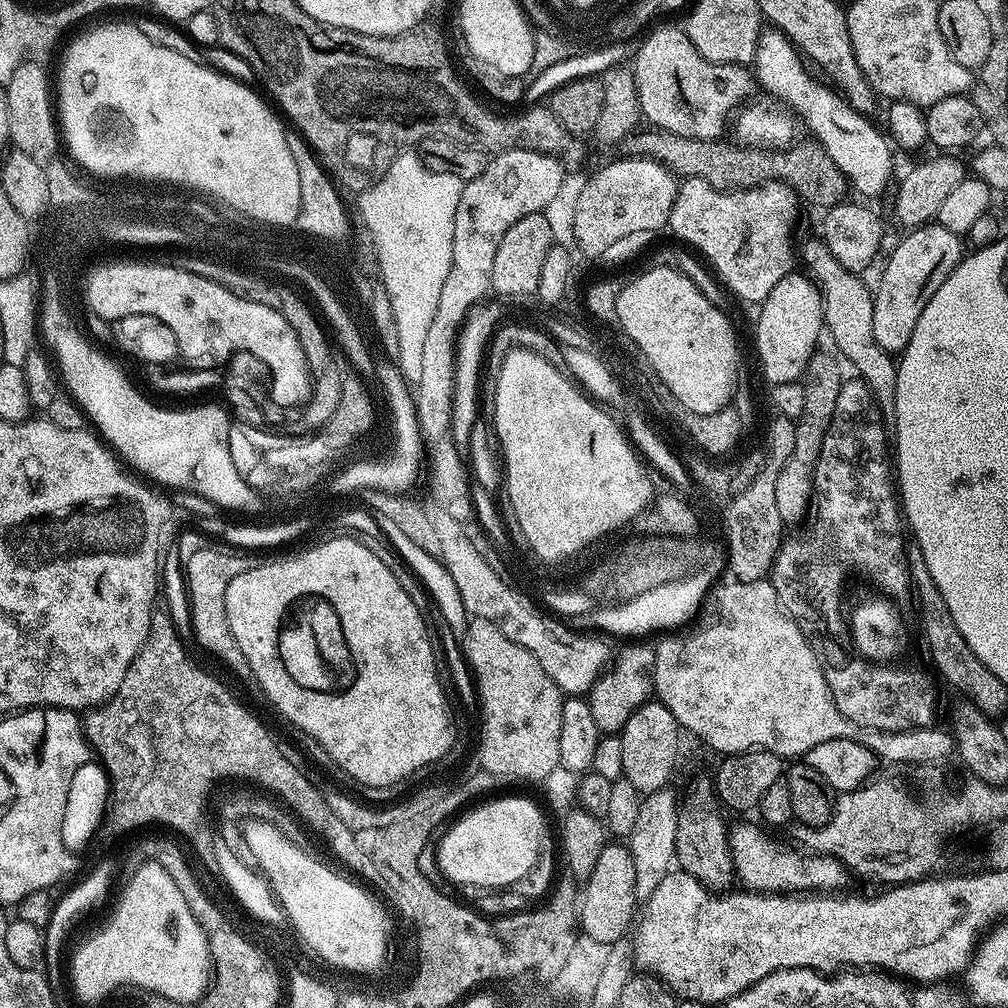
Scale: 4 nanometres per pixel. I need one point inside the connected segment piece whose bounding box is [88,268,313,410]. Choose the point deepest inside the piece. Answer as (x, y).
(205, 317)

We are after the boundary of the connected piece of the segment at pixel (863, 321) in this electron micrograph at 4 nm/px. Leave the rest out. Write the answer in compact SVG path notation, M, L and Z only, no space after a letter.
M816 242L816 244L812 245L810 248L810 251L807 252L806 254L806 260L808 263L810 263L810 274L812 278L816 281L816 283L820 287L821 291L821 296L824 297L824 320L825 320L825 327L827 328L828 334L831 334L837 348L840 350L839 355L843 358L843 356L856 368L857 372L855 372L861 379L864 379L864 381L868 384L868 387L872 389L872 393L874 393L876 401L879 402L879 408L880 412L882 413L884 417L884 425L886 426L888 432L890 434L895 433L896 431L896 420L897 420L897 414L896 414L896 392L897 392L897 363L893 360L893 357L891 356L891 353L888 353L880 346L878 346L874 342L874 334L873 334L873 293L871 292L870 288L867 288L867 286L861 281L863 280L857 273L852 273L832 254L830 254L829 250L827 247L823 245L823 243Z

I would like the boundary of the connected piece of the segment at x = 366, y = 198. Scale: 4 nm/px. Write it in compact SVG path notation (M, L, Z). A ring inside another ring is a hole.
M405 150L382 174L382 178L359 193L360 216L373 238L381 266L381 278L389 294L396 323L398 367L408 384L416 384L422 370L426 330L442 298L442 286L452 265L454 210L465 181L454 174L438 174L422 166L415 151Z

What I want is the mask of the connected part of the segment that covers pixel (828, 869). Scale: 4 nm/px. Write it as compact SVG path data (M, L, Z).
M732 824L728 833L728 849L732 852L736 880L744 883L741 885L745 889L763 894L832 894L843 889L840 887L847 882L850 872L841 860L827 854L811 856L808 852L799 852L775 840L771 831L756 824Z

